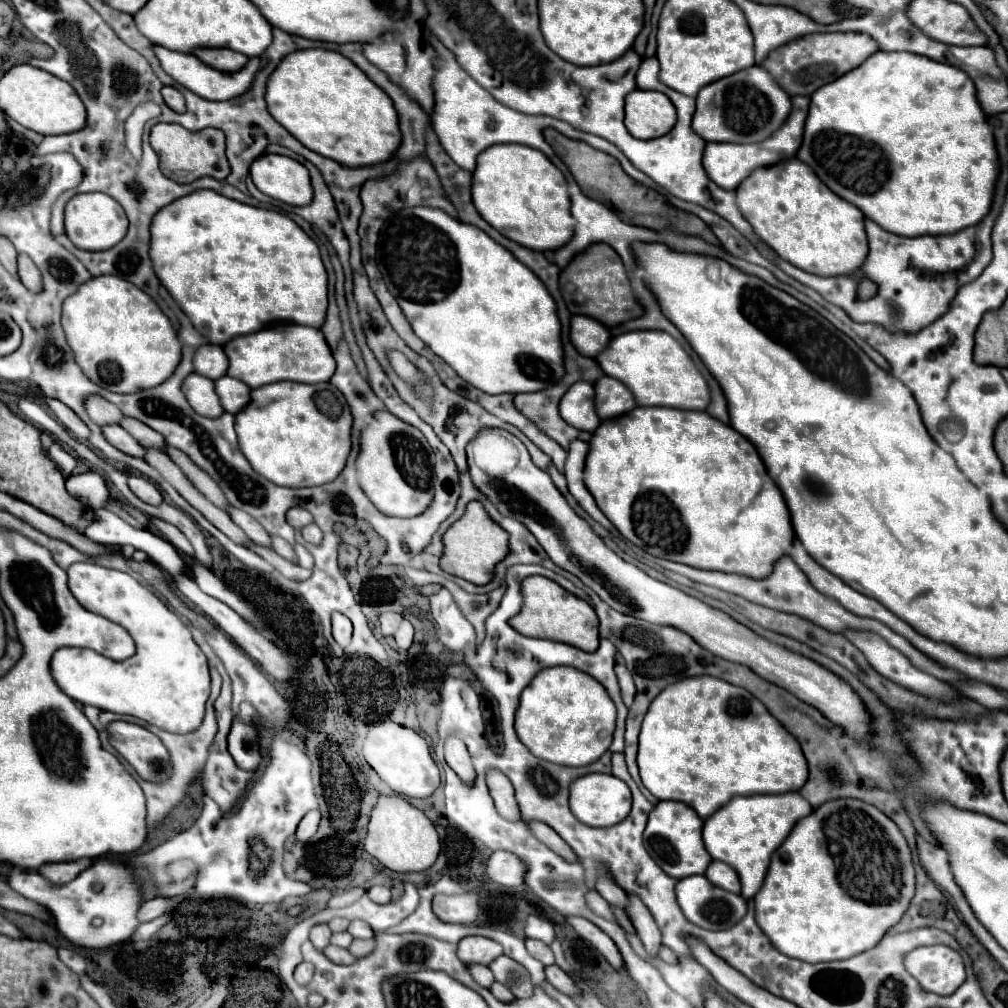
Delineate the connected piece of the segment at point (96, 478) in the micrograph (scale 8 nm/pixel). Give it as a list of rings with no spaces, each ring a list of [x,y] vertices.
[[[83,473],[83,475],[67,477],[67,491],[75,499],[83,501],[85,505],[89,505],[93,509],[103,507],[109,499],[107,485],[105,485],[103,477],[97,473]]]

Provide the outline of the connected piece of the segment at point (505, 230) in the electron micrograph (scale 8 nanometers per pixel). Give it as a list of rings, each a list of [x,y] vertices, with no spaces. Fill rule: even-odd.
[[[493,145],[477,159],[473,173],[473,203],[499,233],[533,251],[555,251],[573,239],[571,195],[565,175],[537,149],[523,145]]]

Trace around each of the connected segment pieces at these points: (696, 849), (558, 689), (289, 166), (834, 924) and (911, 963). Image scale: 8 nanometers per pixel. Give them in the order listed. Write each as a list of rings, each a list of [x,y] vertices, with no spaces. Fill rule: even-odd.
[[[661,801],[649,815],[643,839],[645,847],[649,849],[657,865],[661,865],[661,869],[665,869],[665,873],[669,873],[671,877],[683,879],[689,875],[705,873],[705,869],[713,861],[713,857],[705,849],[701,831],[703,831],[703,819],[695,813],[691,805],[685,805],[681,801]]]
[[[557,665],[547,667],[523,689],[515,715],[515,731],[535,757],[565,767],[597,761],[611,745],[617,709],[605,687],[585,671]]]
[[[265,153],[251,163],[249,173],[259,191],[283,203],[307,205],[313,197],[309,171],[291,157]]]
[[[833,799],[801,819],[773,853],[765,883],[755,895],[755,909],[759,927],[783,955],[819,963],[849,959],[873,949],[881,937],[901,921],[913,895],[915,869],[911,849],[897,825],[869,803],[857,799]]]
[[[947,945],[917,947],[907,953],[905,967],[927,991],[951,995],[965,981],[963,957]]]

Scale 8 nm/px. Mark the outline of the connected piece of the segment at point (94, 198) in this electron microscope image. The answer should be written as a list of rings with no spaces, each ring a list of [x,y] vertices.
[[[83,193],[75,195],[65,207],[65,233],[67,237],[85,251],[105,251],[115,247],[127,233],[127,215],[123,207],[105,193]]]

